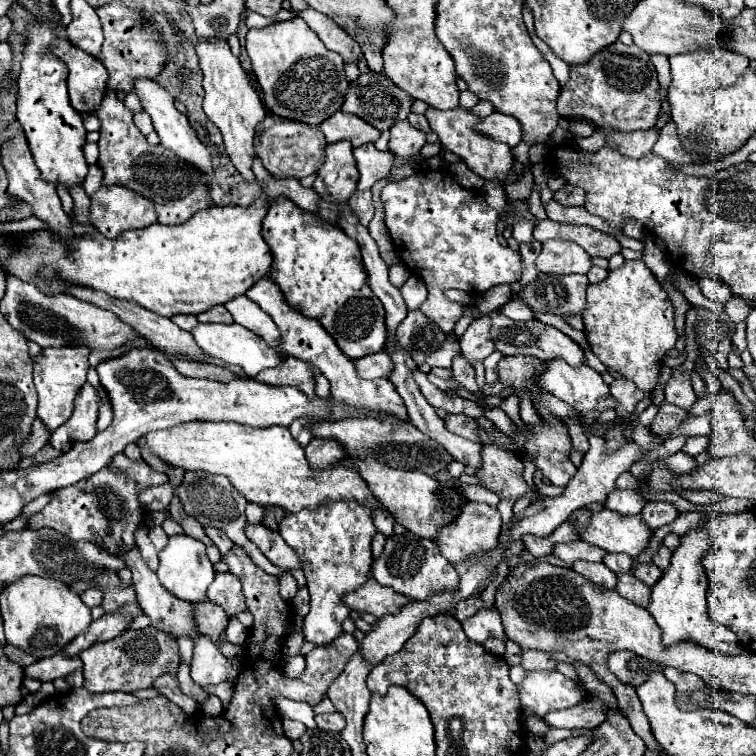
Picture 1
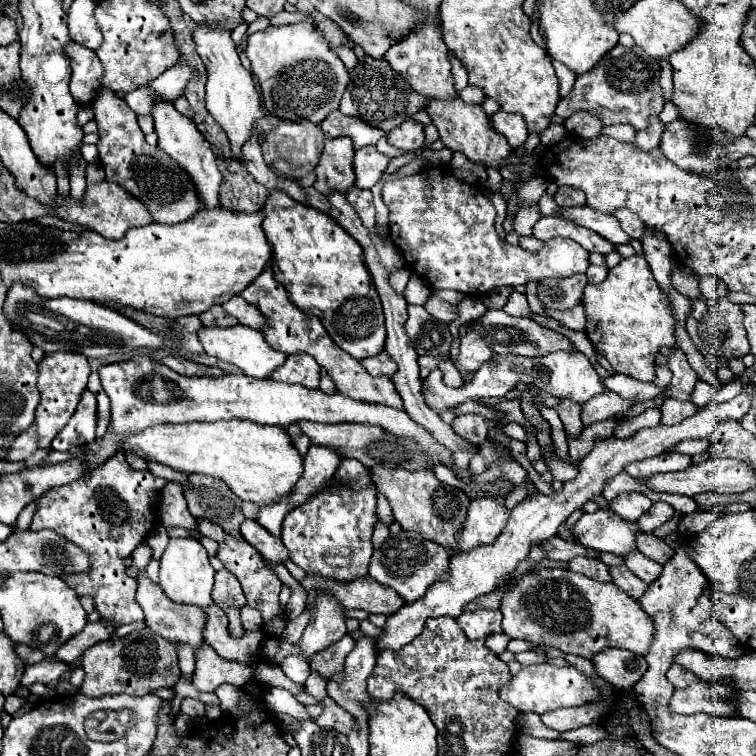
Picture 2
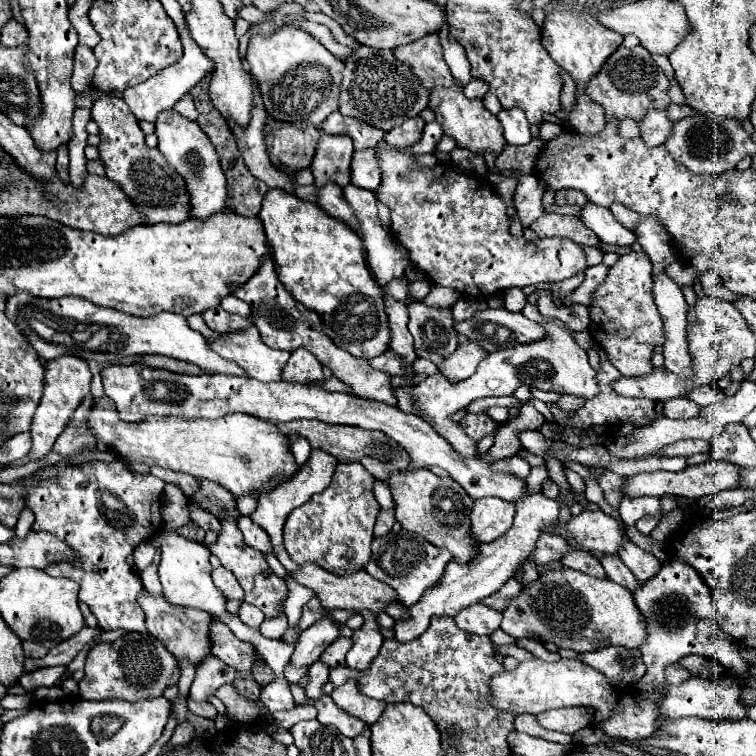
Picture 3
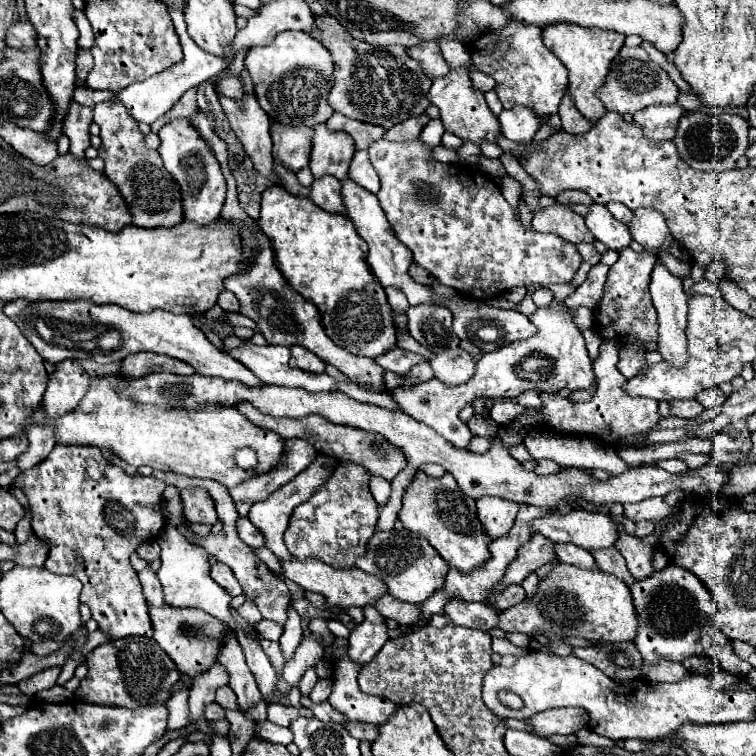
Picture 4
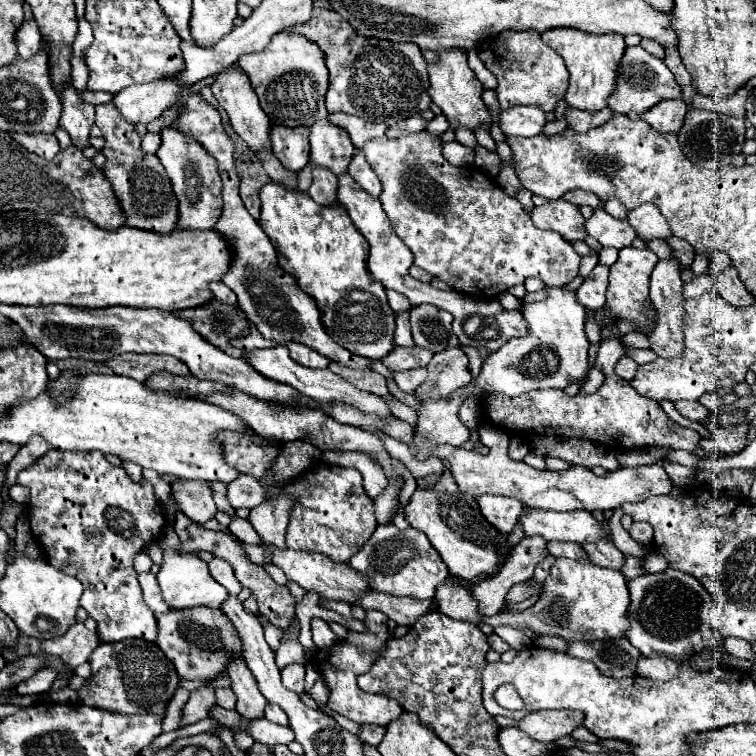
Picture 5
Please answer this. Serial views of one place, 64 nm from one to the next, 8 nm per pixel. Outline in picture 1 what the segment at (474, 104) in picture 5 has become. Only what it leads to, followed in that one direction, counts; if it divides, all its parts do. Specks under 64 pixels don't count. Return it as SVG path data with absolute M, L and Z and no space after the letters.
M428 108L426 118L430 122L430 128L438 134L442 148L454 152L456 156L460 156L470 170L474 170L476 174L480 174L484 180L500 180L504 184L512 164L514 164L514 156L508 148L508 144L500 144L496 140L488 140L488 136L480 136L480 132L474 130L476 124L480 124L480 118L466 108L452 108L452 110L438 110L438 108Z

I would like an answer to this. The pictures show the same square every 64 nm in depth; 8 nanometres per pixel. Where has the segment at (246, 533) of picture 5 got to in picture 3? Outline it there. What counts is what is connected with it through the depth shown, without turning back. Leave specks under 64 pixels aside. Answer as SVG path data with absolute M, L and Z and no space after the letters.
M248 516L238 518L238 528L240 528L240 532L242 532L248 546L252 546L252 548L256 548L260 552L270 552L272 550L268 534L260 526L256 526Z

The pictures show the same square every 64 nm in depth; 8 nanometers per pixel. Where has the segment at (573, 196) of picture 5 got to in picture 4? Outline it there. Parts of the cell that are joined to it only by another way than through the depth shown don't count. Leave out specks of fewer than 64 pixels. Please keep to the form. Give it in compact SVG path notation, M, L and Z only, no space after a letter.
M564 190L556 196L556 202L562 202L562 204L586 204L590 206L594 200L586 194L586 192L580 192L580 190Z

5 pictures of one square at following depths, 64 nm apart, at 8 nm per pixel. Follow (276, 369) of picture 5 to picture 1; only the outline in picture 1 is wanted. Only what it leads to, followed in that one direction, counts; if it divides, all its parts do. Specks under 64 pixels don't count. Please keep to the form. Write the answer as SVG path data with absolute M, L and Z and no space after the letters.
M198 324L192 330L192 336L204 354L208 354L212 358L220 358L228 364L240 366L246 372L246 376L250 376L250 378L256 378L262 370L274 368L276 364L282 362L282 358L278 356L278 352L274 348L268 348L268 344L264 344L264 340L260 340L260 336L256 336L254 332L246 330L240 324L230 324L230 326L226 326L226 324Z

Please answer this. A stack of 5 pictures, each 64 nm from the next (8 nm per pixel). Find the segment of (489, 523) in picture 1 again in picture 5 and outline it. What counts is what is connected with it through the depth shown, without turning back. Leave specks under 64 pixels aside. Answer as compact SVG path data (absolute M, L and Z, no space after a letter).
M492 494L480 496L478 504L484 518L500 532L512 532L512 528L518 524L522 510L526 508L524 504L520 504L520 500L512 500L510 496L492 496Z

